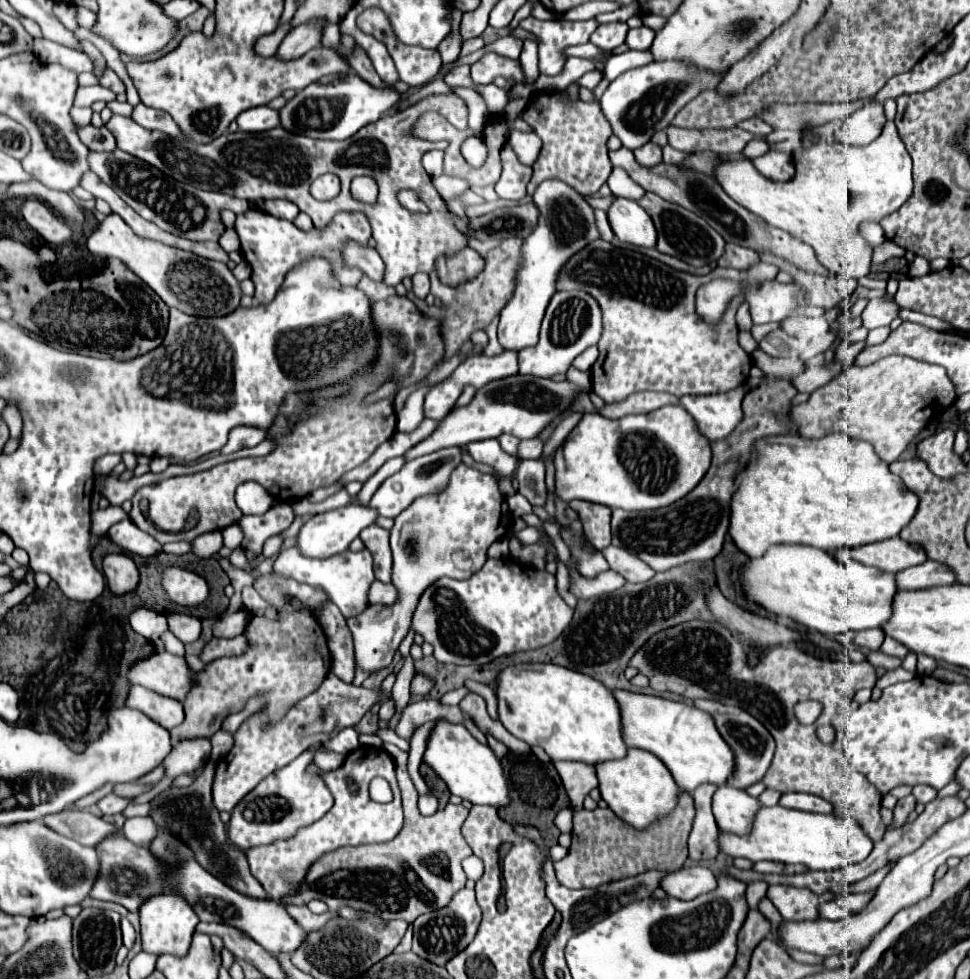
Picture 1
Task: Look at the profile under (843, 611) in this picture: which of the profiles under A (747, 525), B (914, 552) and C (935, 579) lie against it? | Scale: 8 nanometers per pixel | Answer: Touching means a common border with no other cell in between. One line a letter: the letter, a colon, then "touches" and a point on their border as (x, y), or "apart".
A: touches (792, 545)
B: touches (875, 567)
C: touches (896, 581)

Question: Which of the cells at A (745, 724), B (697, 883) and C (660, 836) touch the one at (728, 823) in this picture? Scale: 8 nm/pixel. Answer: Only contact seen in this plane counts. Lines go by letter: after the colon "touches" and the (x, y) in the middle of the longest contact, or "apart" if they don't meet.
A: touches (737, 787)
B: apart
C: apart

